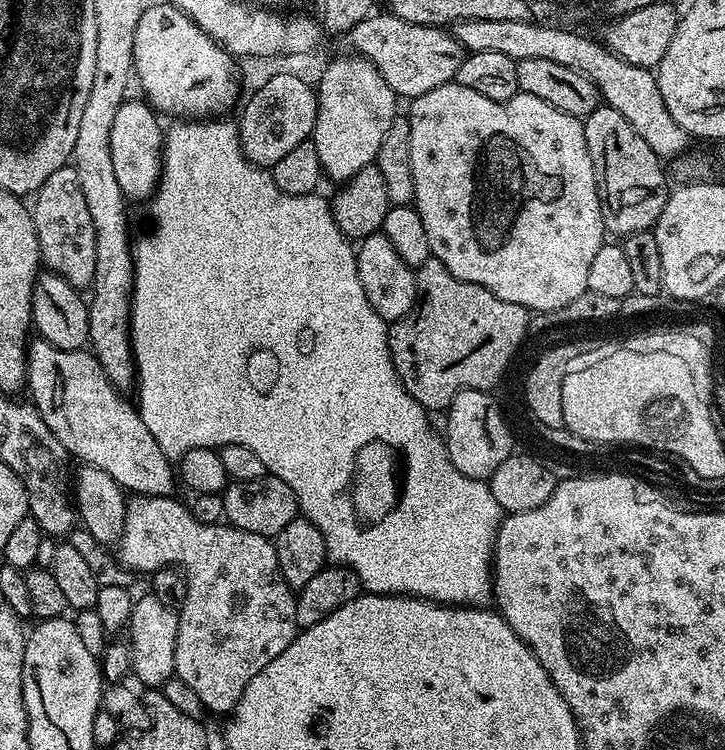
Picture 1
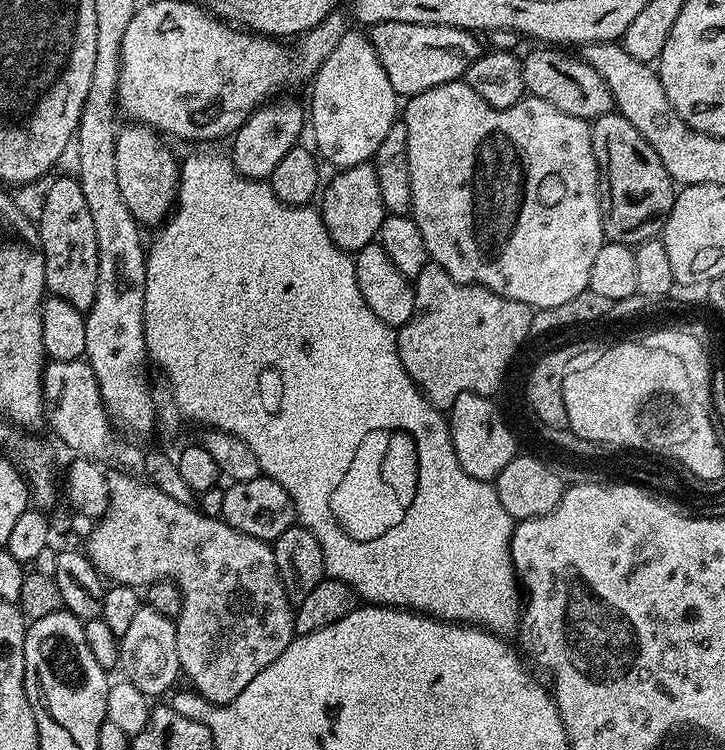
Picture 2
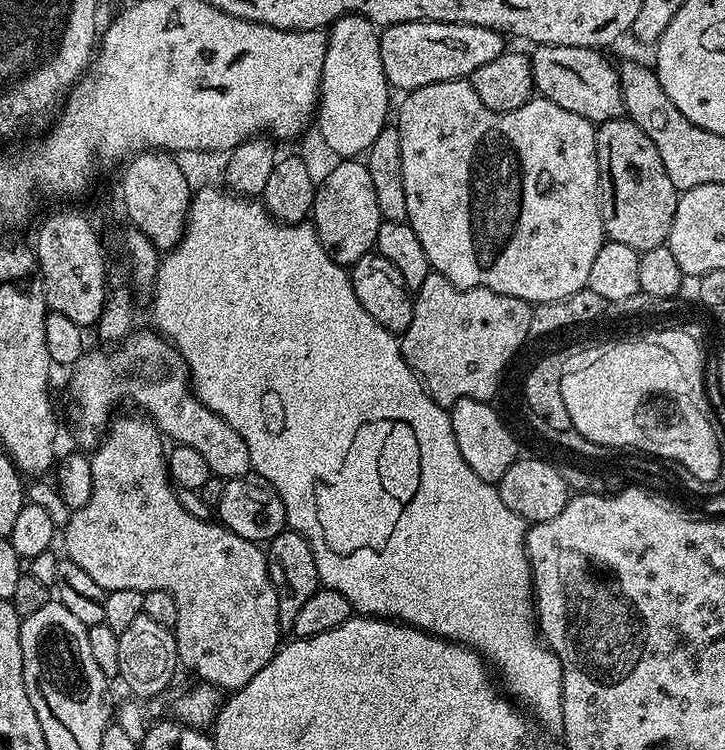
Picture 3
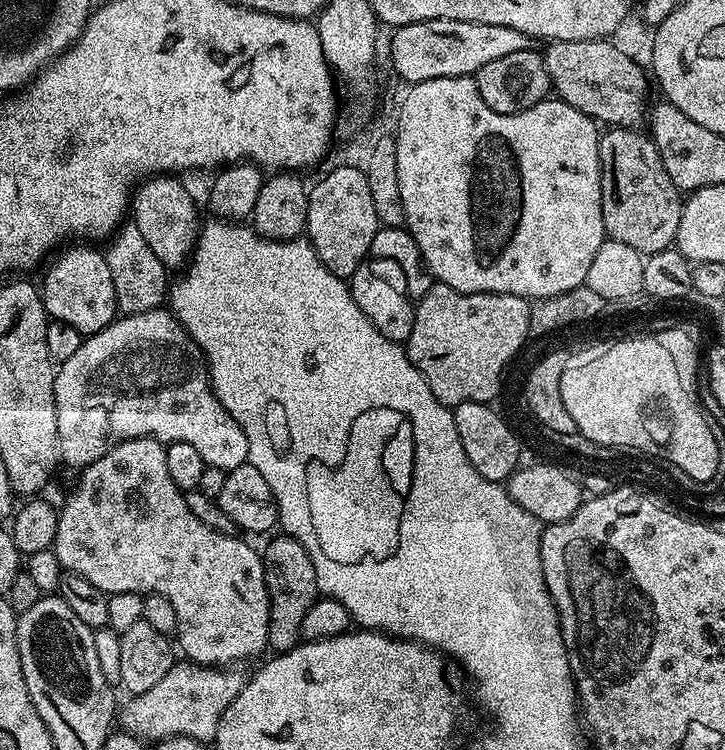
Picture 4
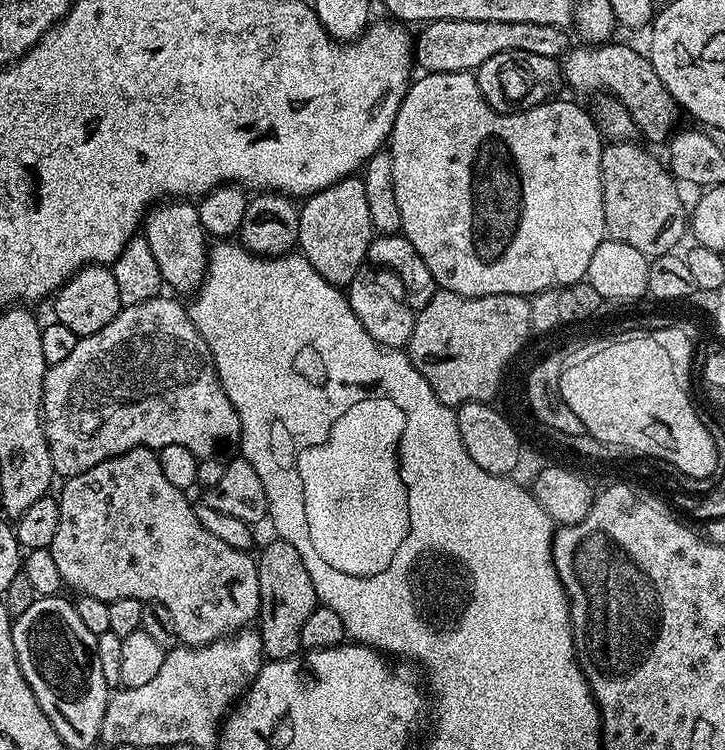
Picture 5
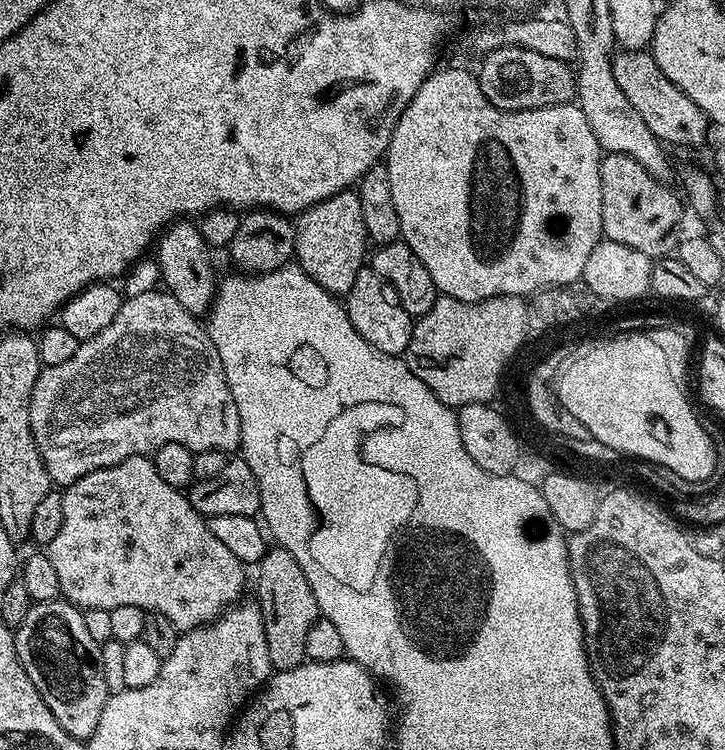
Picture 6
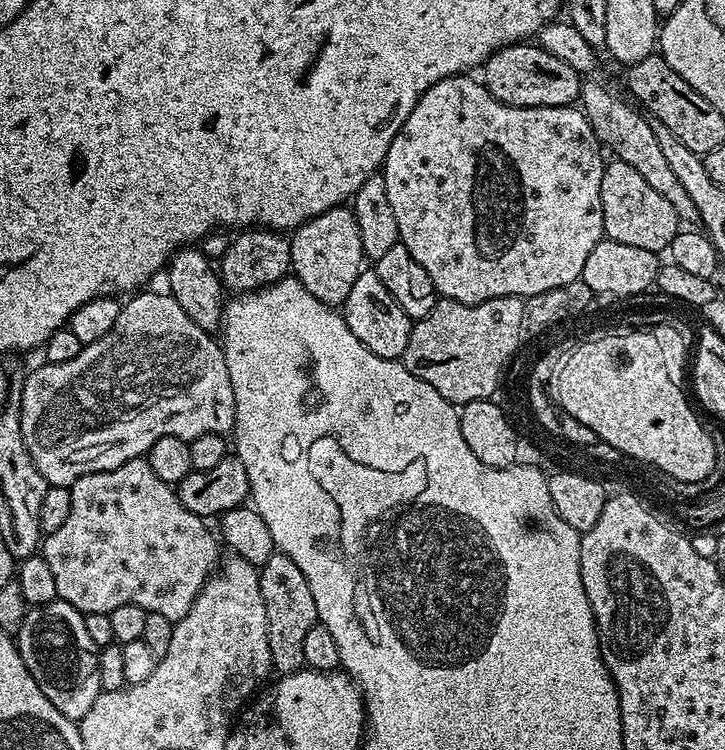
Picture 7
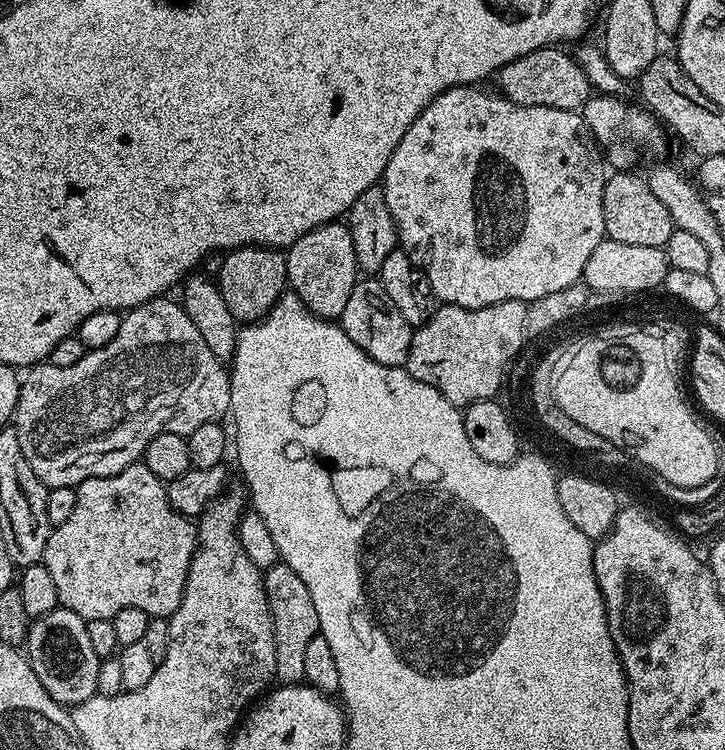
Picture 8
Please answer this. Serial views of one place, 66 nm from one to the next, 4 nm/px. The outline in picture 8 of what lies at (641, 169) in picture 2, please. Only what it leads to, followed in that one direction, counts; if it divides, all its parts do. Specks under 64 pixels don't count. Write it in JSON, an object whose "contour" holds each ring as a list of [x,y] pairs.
{"contour":[[[612,172],[609,175],[606,186],[604,187],[604,234],[607,239],[613,240],[614,242],[627,242],[630,246],[654,246],[655,248],[664,248],[667,240],[671,236],[673,230],[672,219],[670,213],[666,211],[666,206],[662,206],[662,202],[658,202],[658,198],[650,190],[647,179],[643,175],[635,176],[632,172]]]}

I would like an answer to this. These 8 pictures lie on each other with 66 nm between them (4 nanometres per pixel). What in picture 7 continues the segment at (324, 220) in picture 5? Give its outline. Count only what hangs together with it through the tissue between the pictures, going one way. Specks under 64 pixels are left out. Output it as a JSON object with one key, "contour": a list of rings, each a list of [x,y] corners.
{"contour":[[[351,207],[331,208],[295,229],[290,236],[290,262],[291,275],[296,276],[318,302],[334,309],[343,306],[366,264],[362,234],[358,234],[358,222]]]}

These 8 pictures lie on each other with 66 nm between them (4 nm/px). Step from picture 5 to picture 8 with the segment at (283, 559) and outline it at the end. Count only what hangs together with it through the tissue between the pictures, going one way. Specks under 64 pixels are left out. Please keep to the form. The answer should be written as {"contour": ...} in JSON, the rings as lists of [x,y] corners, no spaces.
{"contour":[[[277,562],[266,569],[263,577],[266,602],[270,606],[274,630],[275,679],[284,686],[299,684],[304,680],[306,670],[306,645],[320,630],[318,610],[314,610],[314,601],[310,598],[310,590],[306,590],[306,582],[302,582],[302,578],[298,578],[298,574],[290,570],[290,566]]]}

